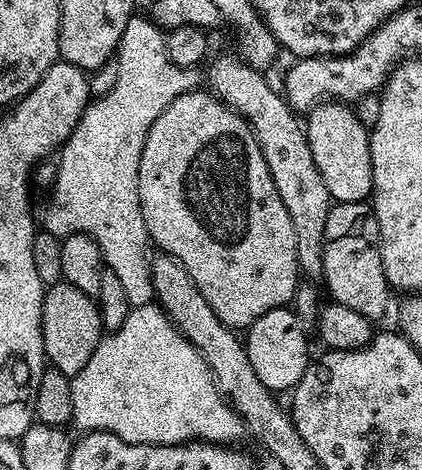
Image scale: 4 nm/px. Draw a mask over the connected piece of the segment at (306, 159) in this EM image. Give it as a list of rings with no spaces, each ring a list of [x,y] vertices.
[[[238,53],[219,54],[213,58],[206,63],[206,85],[210,93],[221,99],[230,110],[236,110],[250,124],[265,156],[265,164],[269,164],[273,184],[277,184],[277,196],[281,196],[285,212],[289,212],[289,220],[293,220],[293,232],[297,236],[297,260],[302,277],[307,280],[322,279],[323,233],[333,200],[329,196],[329,188],[325,188],[325,180],[321,180],[321,172],[317,172],[313,164],[313,152],[309,152],[304,123],[300,115],[291,109],[286,97],[280,91],[278,94],[263,79],[264,75],[244,62]]]

